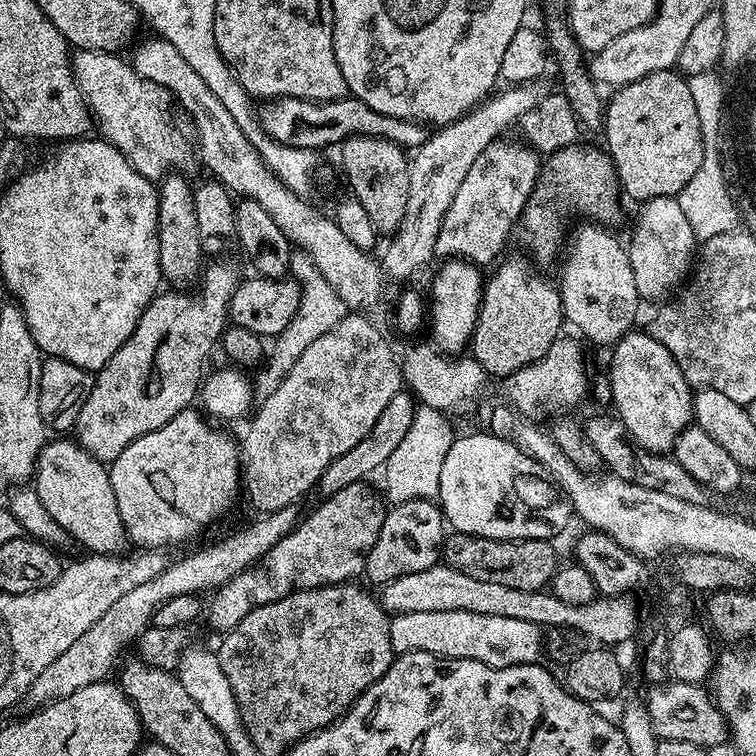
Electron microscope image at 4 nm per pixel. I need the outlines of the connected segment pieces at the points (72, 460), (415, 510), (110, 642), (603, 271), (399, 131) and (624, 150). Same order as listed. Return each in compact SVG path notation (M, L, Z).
M52 439L45 443L44 449L38 454L34 473L34 487L38 498L42 500L42 506L46 508L46 514L50 514L50 518L54 518L54 522L58 522L58 526L62 526L62 530L66 530L73 541L77 540L82 547L88 548L84 550L89 553L123 553L129 547L130 541L122 518L118 514L118 498L114 498L114 486L109 469L96 457L91 456L83 446L77 444L75 439Z
M407 500L392 504L384 513L382 530L378 530L378 542L364 564L364 576L372 579L376 586L389 584L402 574L414 574L441 563L446 535L446 521L439 503L432 500Z
M295 507L280 508L276 512L261 515L260 520L240 528L230 536L224 537L217 544L209 548L202 548L198 552L192 552L181 560L173 559L162 570L162 574L150 578L142 586L134 586L134 590L122 594L86 634L81 634L64 653L58 654L38 678L27 688L22 697L25 709L35 710L43 708L46 704L52 704L56 700L66 698L74 694L74 690L83 690L85 686L98 684L109 679L108 671L117 663L118 652L132 640L139 641L140 636L150 627L150 621L154 610L162 606L162 602L170 602L170 598L178 598L178 594L206 594L211 590L221 588L230 578L234 578L245 568L255 565L261 560L285 534L292 531L298 523Z
M584 222L580 229L572 236L572 245L567 245L566 255L563 257L564 269L560 272L558 287L560 290L560 301L564 307L564 319L570 325L573 324L579 335L585 341L593 340L596 344L615 345L617 340L621 340L627 332L633 331L636 320L636 311L642 305L642 299L635 286L634 270L631 269L631 258L629 249L619 244L610 233L607 227L596 222Z
M278 96L259 105L258 119L264 133L280 144L290 148L321 150L327 144L339 145L349 136L378 136L389 140L405 150L422 147L426 139L425 125L419 120L403 120L390 114L380 114L366 102L355 98L343 100L303 100L293 96Z
M676 70L654 72L617 87L612 94L612 101L608 100L604 109L602 136L608 143L606 151L616 167L616 179L620 182L623 195L637 202L663 196L679 197L686 182L690 182L698 166L702 166L704 157L701 120L698 118L698 110L694 110L694 97L690 94L687 79Z

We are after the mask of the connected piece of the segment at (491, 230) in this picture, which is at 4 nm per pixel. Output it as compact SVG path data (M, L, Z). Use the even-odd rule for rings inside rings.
M497 138L482 154L478 154L470 174L466 174L442 226L438 230L436 256L459 258L477 266L485 266L504 248L508 235L513 235L520 215L528 205L528 199L540 179L542 160L536 149L528 147L519 139Z

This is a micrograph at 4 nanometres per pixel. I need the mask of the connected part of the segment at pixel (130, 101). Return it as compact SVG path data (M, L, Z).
M81 48L73 51L71 57L76 85L84 101L88 103L88 111L92 113L98 132L100 128L99 135L117 148L131 162L134 170L138 170L138 174L142 174L147 180L159 182L173 170L184 170L194 160L194 148L189 137L187 140L183 130L172 121L174 101L166 89L142 78L132 69L127 59L119 60L121 57L117 53Z

